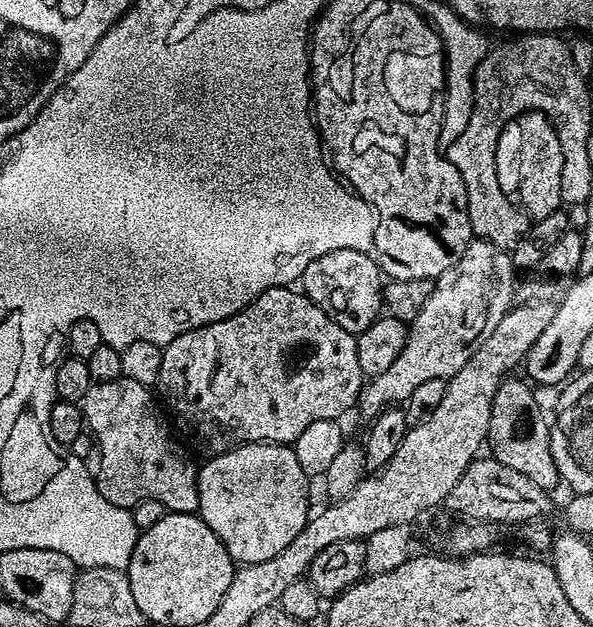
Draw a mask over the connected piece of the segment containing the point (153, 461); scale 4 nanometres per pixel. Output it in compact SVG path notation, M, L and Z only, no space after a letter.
M119 377L110 382L98 382L89 389L83 403L83 413L95 439L95 454L98 457L95 481L103 500L116 506L134 508L141 501L157 500L164 504L166 511L192 514L199 504L198 467L192 466L188 456L177 447L178 439L169 435L170 427L167 422L165 427L157 406L159 407L159 402L154 391L143 384L135 384L135 380L130 378Z

